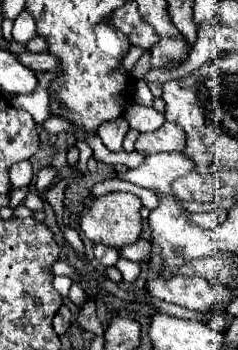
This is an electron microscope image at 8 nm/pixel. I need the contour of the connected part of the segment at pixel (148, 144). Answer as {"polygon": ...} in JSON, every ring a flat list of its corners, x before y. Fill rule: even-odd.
{"polygon":[[165,122,161,128,153,132,139,134,139,140,135,142,135,150,143,156,159,154,159,152,173,152,173,150,183,150,185,148,185,132,171,122]]}

